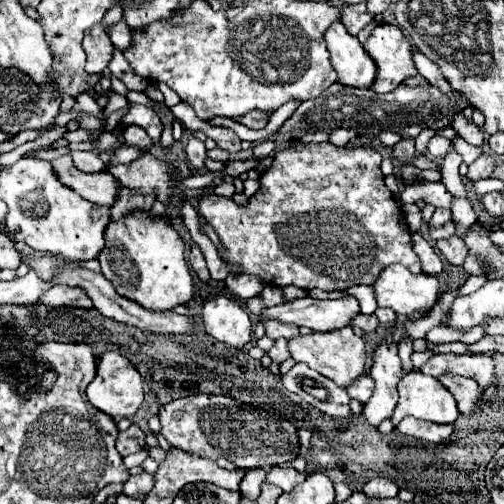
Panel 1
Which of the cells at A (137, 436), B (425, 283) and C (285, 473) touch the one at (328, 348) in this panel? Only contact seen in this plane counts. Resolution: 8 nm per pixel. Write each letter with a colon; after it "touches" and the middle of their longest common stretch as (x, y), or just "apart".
A: apart
B: apart
C: apart

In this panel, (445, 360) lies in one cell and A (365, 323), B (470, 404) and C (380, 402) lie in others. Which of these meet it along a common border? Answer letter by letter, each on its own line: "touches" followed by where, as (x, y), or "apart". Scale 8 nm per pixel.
A: apart
B: touches (465, 377)
C: apart

